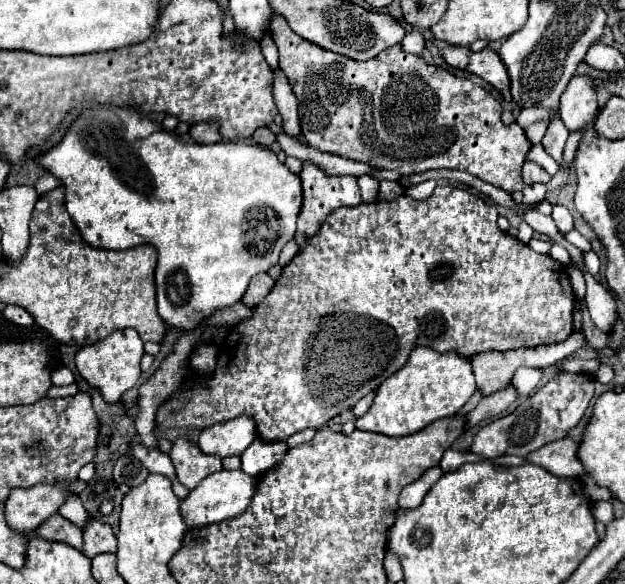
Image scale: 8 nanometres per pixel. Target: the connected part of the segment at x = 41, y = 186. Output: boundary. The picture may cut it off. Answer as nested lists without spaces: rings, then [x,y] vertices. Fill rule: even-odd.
[[[48,172],[48,174],[44,174],[42,178],[38,178],[38,182],[34,184],[34,188],[36,188],[36,192],[38,192],[38,194],[46,194],[46,192],[50,192],[50,190],[58,188],[58,186],[62,186],[62,182],[60,182],[56,176],[52,176],[50,172]]]

